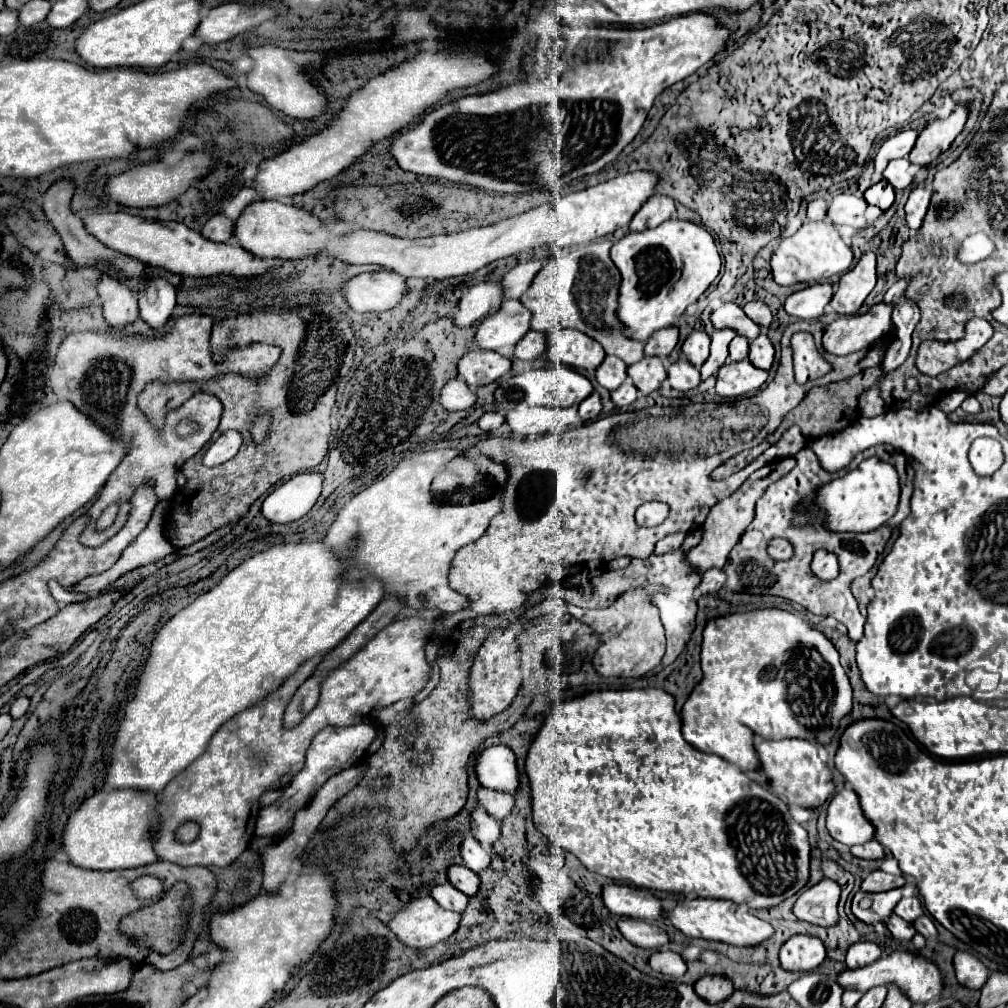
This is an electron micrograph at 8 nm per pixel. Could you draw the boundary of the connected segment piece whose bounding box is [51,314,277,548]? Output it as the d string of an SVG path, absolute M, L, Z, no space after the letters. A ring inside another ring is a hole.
M187 314L175 320L173 328L169 334L161 338L111 338L109 334L103 332L77 332L69 334L63 344L59 346L55 366L51 370L51 388L53 392L67 402L73 402L81 414L85 414L89 420L93 420L97 426L101 426L107 434L115 438L125 438L131 442L125 458L121 464L113 470L109 476L107 484L99 492L99 498L93 502L89 508L89 522L85 530L79 536L79 542L89 548L97 548L113 534L117 534L123 524L129 518L129 498L131 494L147 484L149 480L155 480L155 488L163 486L169 488L177 486L175 474L181 470L185 460L195 456L205 442L211 438L211 434L219 426L221 418L221 402L215 394L209 392L195 392L181 408L173 410L167 416L163 432L157 432L151 428L143 412L137 408L137 396L149 382L209 382L217 378L219 374L241 374L251 380L265 380L269 370L275 366L275 348L269 344L253 344L249 348L235 348L227 352L227 358L223 364L215 364L211 360L211 350L209 350L209 336L211 336L211 318L203 314ZM181 420L191 420L199 426L199 430L187 438L181 438L175 432L175 426ZM111 502L121 502L121 512L111 528L105 532L95 530L95 520L99 514L111 504Z

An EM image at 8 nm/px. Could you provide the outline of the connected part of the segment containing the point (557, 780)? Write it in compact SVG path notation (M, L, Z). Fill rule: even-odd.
M659 688L597 690L571 700L555 702L551 714L545 718L533 744L529 746L525 772L529 776L529 786L531 786L531 810L533 810L535 828L543 836L547 836L553 844L557 844L561 850L575 854L587 870L607 876L611 880L631 882L639 888L679 892L685 896L697 894L699 898L727 898L737 904L747 904L749 908L771 908L783 902L785 898L793 896L807 884L809 840L805 828L791 818L787 810L787 802L783 802L771 790L759 786L745 772L741 772L737 766L731 766L731 762L719 758L717 754L703 754L701 750L687 746L681 734L681 720L675 712L675 700L665 690Z

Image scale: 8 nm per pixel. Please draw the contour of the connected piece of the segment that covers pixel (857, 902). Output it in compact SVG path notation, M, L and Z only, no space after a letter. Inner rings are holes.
M895 888L891 892L879 892L879 894L869 894L859 890L853 898L853 914L865 924L883 922L891 916L893 908L901 898L903 898L903 888Z

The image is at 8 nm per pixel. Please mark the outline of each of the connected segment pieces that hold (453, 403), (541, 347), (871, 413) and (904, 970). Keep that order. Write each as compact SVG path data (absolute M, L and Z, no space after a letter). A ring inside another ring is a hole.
M459 376L449 380L441 390L441 404L447 410L467 410L475 404L475 400L475 392Z
M529 330L515 346L515 356L519 360L535 360L545 350L547 350L547 336L543 332Z
M873 386L871 390L867 390L867 394L863 394L859 398L859 404L861 404L861 410L863 410L863 416L865 417L875 417L877 414L881 414L881 396L879 396L879 390Z
M893 952L885 958L879 958L875 960L873 964L869 966L863 966L859 970L841 970L837 974L837 982L843 990L859 990L859 992L867 992L869 988L873 986L889 986L889 984L897 984L909 998L913 1004L919 1004L919 1002L929 1002L933 998L939 998L941 996L941 990L943 990L943 980L941 980L941 974L937 970L935 964L931 964L929 960L925 960L923 956L917 956L917 954L911 954L911 952Z

